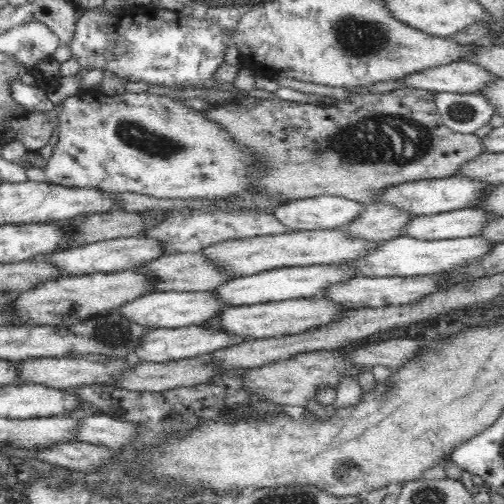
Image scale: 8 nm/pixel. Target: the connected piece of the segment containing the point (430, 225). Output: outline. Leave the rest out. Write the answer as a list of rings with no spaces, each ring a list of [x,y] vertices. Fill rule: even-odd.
[[[470,207],[440,214],[418,215],[404,226],[402,235],[420,240],[476,237],[486,222],[492,222],[497,217],[492,211]]]

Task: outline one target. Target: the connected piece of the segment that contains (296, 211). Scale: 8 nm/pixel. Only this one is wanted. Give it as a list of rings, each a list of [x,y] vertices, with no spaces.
[[[322,195],[284,201],[273,213],[289,230],[309,231],[341,228],[362,212],[362,203],[341,196]]]

